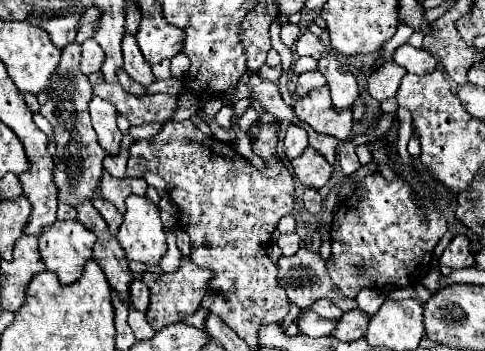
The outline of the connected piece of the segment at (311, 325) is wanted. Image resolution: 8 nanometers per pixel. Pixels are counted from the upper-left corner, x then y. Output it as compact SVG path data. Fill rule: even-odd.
M307 310L305 314L299 314L295 318L299 332L331 332L337 326L337 320L325 320L313 310Z

